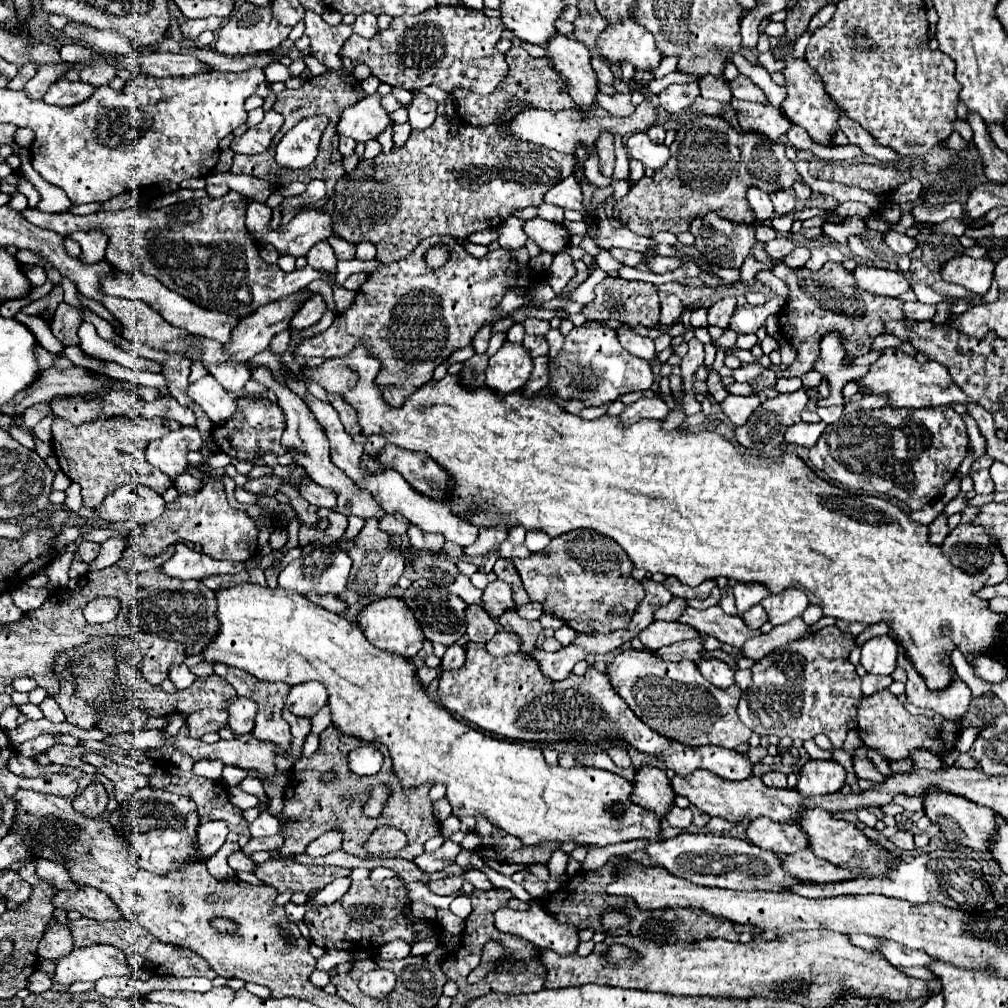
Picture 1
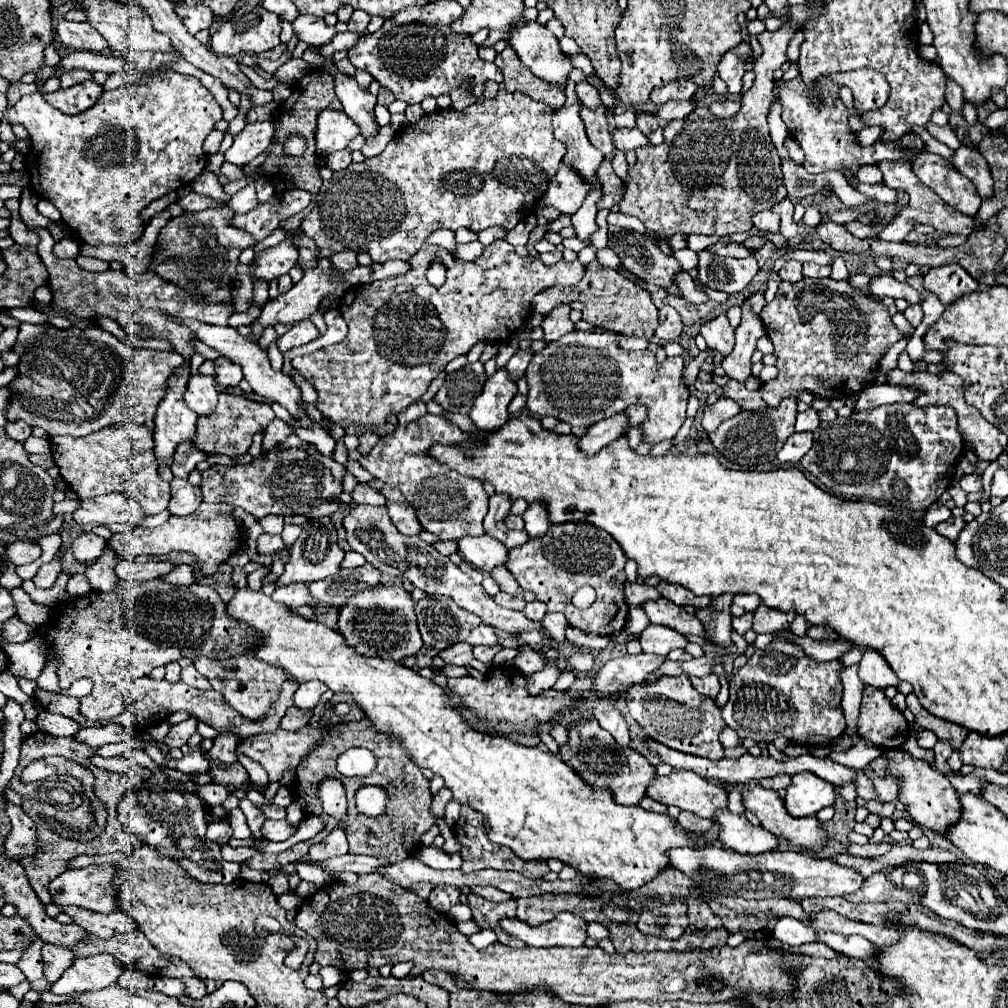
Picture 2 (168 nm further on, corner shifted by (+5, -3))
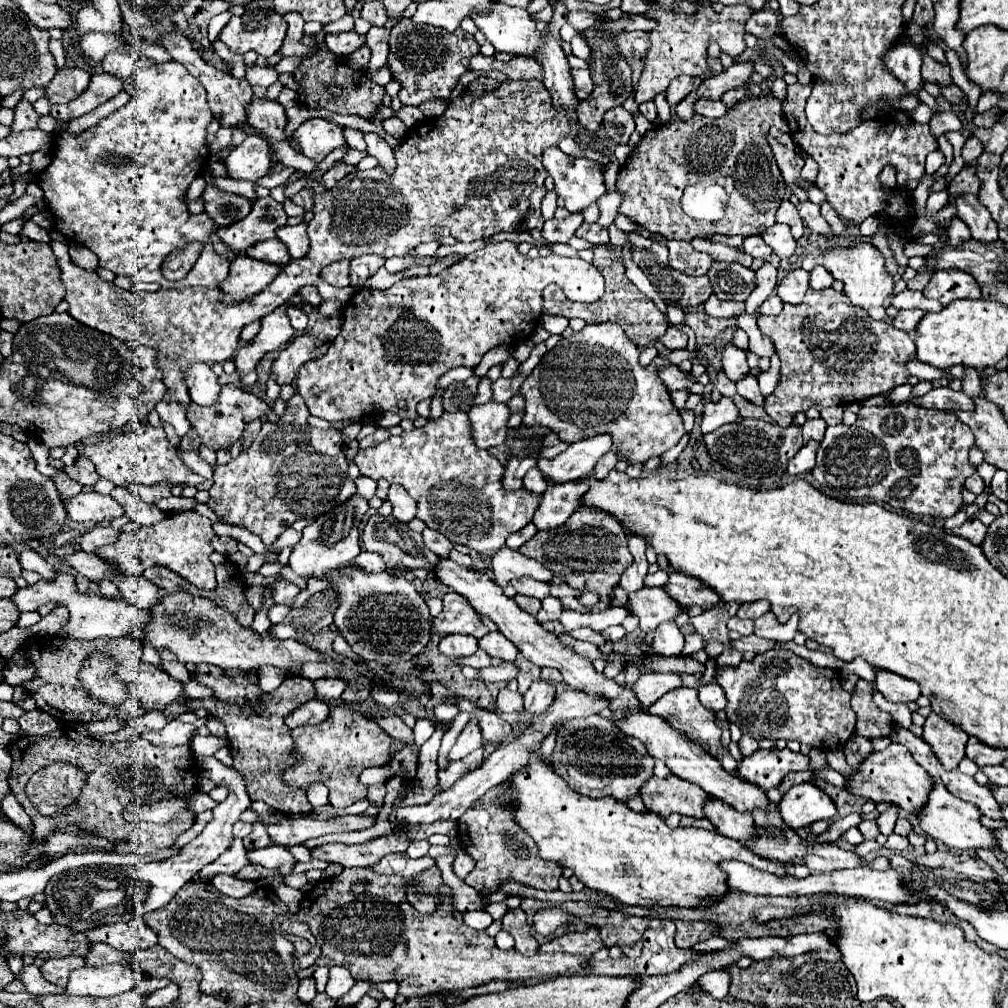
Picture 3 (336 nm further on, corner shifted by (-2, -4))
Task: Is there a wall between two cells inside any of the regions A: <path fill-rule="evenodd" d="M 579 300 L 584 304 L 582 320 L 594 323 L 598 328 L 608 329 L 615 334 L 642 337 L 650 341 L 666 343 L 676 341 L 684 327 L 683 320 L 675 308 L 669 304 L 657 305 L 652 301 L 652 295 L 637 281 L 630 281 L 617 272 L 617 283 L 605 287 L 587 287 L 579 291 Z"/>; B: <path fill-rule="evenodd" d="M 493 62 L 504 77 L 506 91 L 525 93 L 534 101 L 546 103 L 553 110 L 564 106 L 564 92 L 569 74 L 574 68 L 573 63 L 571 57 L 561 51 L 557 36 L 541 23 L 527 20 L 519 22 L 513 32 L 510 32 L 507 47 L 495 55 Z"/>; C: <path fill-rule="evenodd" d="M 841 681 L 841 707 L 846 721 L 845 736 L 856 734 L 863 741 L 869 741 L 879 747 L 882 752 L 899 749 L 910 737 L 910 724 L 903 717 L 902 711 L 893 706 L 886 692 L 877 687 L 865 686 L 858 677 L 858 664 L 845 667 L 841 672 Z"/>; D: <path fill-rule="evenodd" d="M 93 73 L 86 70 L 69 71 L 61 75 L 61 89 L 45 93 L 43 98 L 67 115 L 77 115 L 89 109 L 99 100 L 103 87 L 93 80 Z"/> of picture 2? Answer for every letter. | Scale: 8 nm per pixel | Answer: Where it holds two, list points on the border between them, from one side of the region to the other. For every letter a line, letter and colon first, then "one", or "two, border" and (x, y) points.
A: two, border (659, 305), (657, 308), (657, 325), (653, 334), (654, 338)
B: two, border (508, 44), (518, 58), (536, 76), (564, 91)
C: two, border (865, 686), (862, 689), (859, 710), (857, 712), (856, 733)
D: two, border (92, 80), (84, 80), (79, 84), (62, 88)

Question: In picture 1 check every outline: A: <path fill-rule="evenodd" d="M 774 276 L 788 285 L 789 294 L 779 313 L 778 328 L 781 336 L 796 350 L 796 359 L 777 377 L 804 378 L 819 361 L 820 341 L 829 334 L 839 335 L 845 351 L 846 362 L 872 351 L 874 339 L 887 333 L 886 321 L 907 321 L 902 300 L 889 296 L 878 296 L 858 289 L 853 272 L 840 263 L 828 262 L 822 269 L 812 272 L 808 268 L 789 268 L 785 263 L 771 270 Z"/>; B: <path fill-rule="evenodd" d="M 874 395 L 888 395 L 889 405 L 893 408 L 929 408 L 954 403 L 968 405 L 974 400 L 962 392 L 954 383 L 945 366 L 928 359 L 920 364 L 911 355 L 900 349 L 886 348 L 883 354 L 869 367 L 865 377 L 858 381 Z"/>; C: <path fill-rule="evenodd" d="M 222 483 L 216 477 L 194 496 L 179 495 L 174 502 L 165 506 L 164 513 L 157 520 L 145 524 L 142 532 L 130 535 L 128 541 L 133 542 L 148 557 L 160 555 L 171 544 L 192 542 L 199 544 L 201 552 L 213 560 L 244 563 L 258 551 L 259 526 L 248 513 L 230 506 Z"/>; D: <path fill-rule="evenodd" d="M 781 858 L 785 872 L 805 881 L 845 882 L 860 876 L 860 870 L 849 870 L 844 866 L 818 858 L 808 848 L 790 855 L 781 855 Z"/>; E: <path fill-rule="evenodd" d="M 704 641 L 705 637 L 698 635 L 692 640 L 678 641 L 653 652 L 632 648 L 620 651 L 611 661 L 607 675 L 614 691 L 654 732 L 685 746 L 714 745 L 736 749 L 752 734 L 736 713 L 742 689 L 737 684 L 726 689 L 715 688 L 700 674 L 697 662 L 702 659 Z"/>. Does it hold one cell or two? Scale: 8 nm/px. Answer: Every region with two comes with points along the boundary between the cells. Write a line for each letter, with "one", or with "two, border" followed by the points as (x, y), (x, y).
A: one
B: one
C: one
D: one
E: two, border (652, 653), (666, 661), (689, 659), (696, 663)

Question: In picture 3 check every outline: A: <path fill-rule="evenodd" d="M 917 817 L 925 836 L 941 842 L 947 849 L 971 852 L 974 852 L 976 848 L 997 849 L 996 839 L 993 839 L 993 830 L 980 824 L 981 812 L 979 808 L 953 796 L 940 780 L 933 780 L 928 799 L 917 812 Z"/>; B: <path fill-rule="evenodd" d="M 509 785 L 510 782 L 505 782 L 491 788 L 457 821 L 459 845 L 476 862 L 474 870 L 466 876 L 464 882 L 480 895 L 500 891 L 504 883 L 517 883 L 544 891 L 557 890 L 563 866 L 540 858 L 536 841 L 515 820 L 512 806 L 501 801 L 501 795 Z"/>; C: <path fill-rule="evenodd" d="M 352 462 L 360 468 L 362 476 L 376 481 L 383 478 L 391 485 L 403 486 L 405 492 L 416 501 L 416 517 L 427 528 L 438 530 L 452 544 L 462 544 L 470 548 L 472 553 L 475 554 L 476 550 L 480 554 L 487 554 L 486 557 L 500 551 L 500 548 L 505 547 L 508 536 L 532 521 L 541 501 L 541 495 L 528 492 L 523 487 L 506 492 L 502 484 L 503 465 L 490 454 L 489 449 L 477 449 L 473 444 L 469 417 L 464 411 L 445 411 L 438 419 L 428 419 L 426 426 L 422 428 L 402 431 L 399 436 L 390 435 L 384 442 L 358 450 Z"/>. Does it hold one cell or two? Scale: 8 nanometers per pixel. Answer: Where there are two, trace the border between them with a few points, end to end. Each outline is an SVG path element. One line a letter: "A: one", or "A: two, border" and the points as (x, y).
A: one
B: one
C: one

